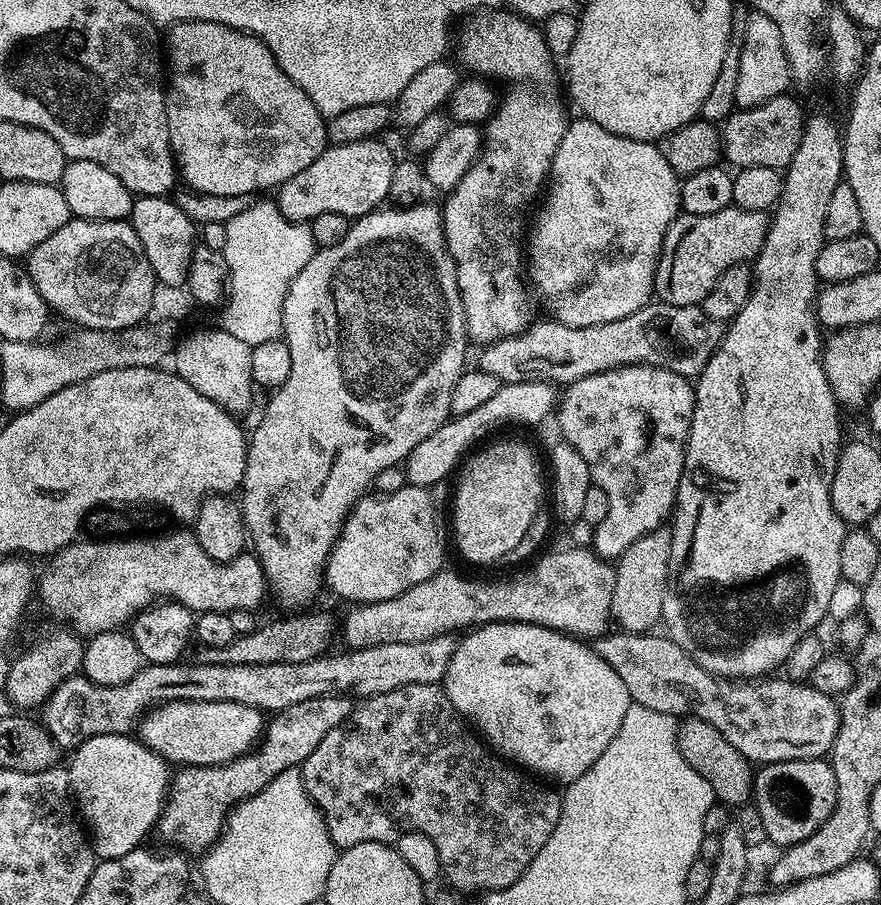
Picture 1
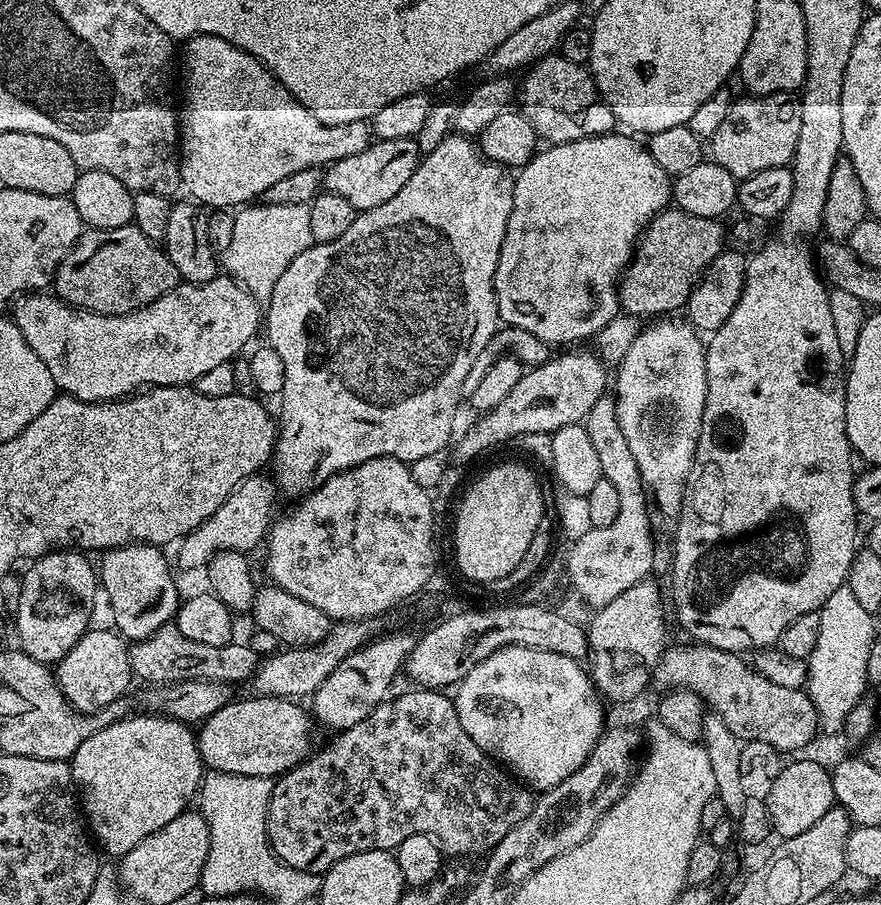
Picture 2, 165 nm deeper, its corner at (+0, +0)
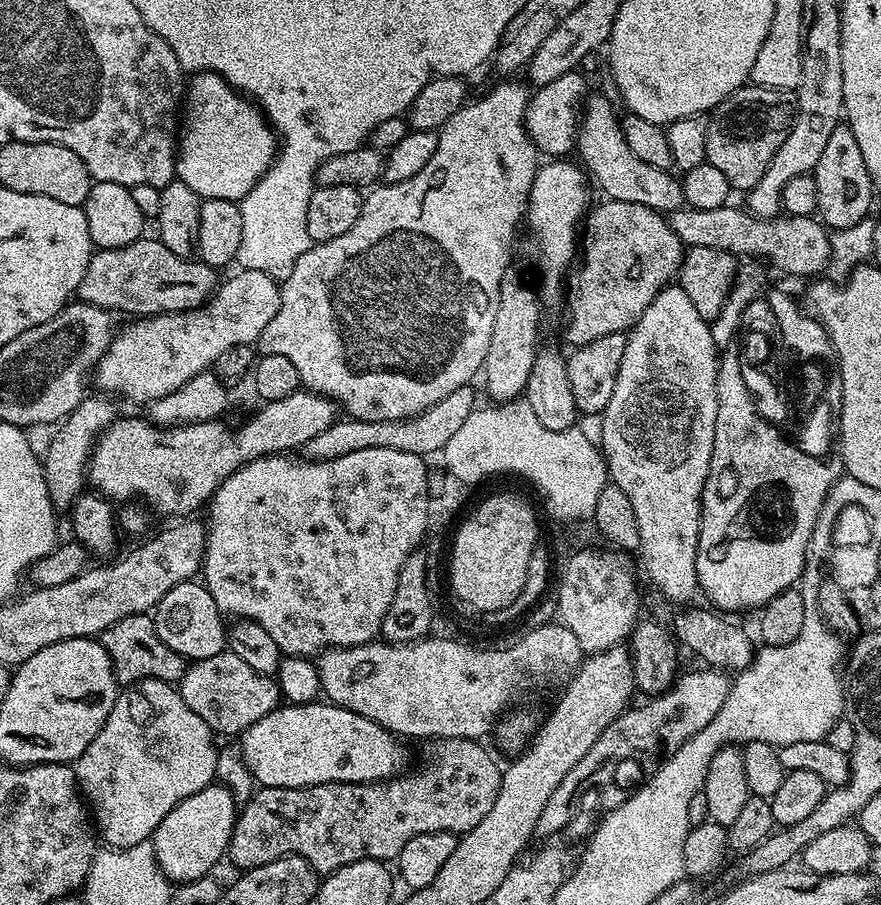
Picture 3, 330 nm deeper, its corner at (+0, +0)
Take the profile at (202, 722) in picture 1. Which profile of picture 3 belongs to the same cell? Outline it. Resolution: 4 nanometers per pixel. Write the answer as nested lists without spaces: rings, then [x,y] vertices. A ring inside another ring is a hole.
[[[331,702],[285,703],[258,718],[238,740],[238,751],[257,785],[305,788],[315,784],[371,784],[405,771],[404,748],[381,724]]]

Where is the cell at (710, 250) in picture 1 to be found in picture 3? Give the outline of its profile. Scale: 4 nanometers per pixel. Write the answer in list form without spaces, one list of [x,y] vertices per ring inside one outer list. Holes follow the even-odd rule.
[[[605,199],[587,213],[582,224],[582,255],[578,266],[571,269],[566,286],[570,288],[570,312],[564,326],[564,336],[572,346],[589,344],[594,338],[606,338],[606,334],[627,333],[642,318],[646,306],[654,302],[661,291],[680,271],[686,245],[674,234],[667,219],[650,206],[638,206],[634,202],[618,202]]]

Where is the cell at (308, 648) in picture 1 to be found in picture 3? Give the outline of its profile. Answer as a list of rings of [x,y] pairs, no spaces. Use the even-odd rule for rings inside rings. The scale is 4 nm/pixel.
[[[139,612],[133,616],[122,618],[114,622],[98,637],[101,646],[110,654],[112,669],[116,675],[116,683],[127,686],[139,680],[161,680],[170,685],[175,685],[184,677],[186,661],[182,654],[174,654],[162,638],[158,638],[156,625],[151,615]]]

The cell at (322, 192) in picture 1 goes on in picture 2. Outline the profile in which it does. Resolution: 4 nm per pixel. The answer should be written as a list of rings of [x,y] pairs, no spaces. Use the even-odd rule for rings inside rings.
[[[394,138],[369,143],[362,154],[353,154],[350,158],[342,158],[338,162],[327,165],[324,172],[323,187],[327,191],[338,194],[350,202],[357,210],[377,208],[382,202],[390,202],[406,182],[410,182],[410,174],[420,165],[422,155],[413,138]]]

